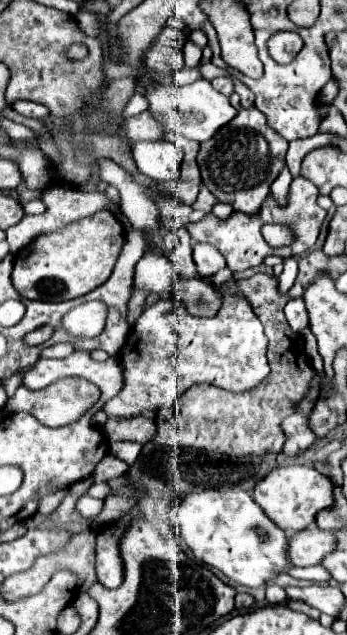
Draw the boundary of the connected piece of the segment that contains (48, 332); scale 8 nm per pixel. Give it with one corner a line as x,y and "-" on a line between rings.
46,324
46,326
36,328
34,332
28,332
28,334
24,336
24,340
26,340
26,342
30,342
30,340
42,340
42,342
44,342
44,340
48,340
52,334
54,334
54,328

